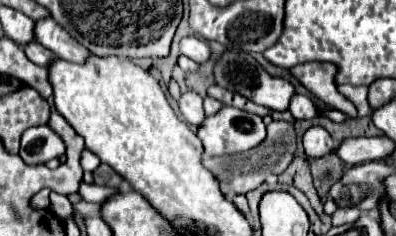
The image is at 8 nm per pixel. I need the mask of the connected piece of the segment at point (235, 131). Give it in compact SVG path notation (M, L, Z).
M223 106L215 116L205 120L203 128L197 130L197 136L203 142L205 156L223 156L259 146L267 136L267 128L261 116Z

